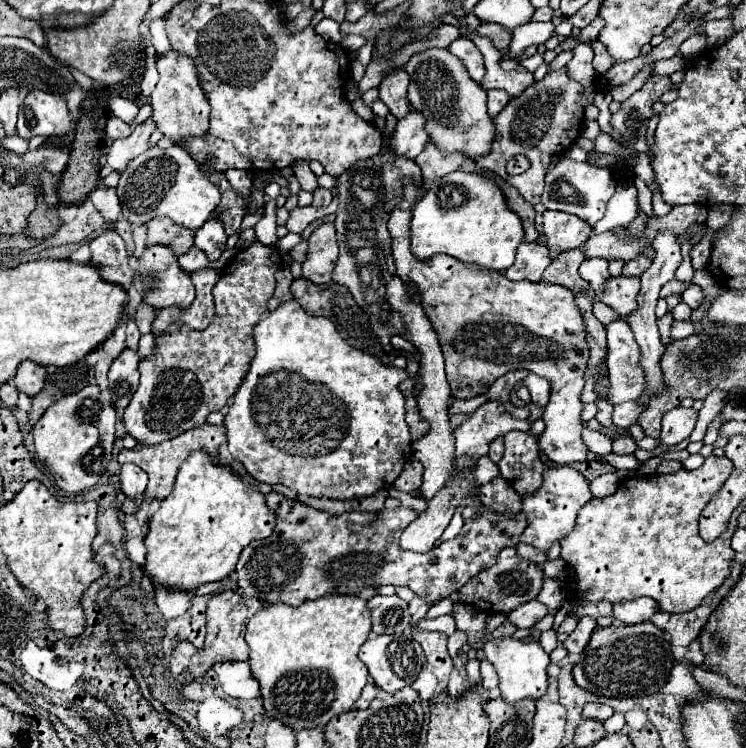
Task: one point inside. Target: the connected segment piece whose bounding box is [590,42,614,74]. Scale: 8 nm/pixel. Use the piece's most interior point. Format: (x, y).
(602, 61)

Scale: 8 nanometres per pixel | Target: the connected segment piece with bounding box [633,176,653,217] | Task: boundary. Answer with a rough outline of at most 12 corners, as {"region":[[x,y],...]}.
{"region":[[637,176],[633,183],[638,191],[638,204],[647,215],[653,215],[653,194]]}

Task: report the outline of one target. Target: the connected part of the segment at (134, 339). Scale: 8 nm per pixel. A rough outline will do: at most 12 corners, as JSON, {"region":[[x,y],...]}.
{"region":[[130,318],[126,326],[126,348],[138,350],[140,330]]}

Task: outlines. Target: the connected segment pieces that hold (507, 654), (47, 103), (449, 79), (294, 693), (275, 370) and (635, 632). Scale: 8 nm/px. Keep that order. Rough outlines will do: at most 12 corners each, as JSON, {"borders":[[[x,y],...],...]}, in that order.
{"borders":[[[488,640],[500,698],[540,700],[548,654],[538,642]],[[30,92],[18,112],[18,136],[64,138],[66,100]],[[444,48],[414,54],[408,100],[444,154],[492,150],[486,90]],[[358,596],[272,604],[247,624],[266,712],[294,732],[368,682]],[[296,300],[224,426],[260,482],[352,500],[410,460],[404,368]],[[652,622],[596,628],[572,674],[598,696],[650,696],[676,660]]]}

